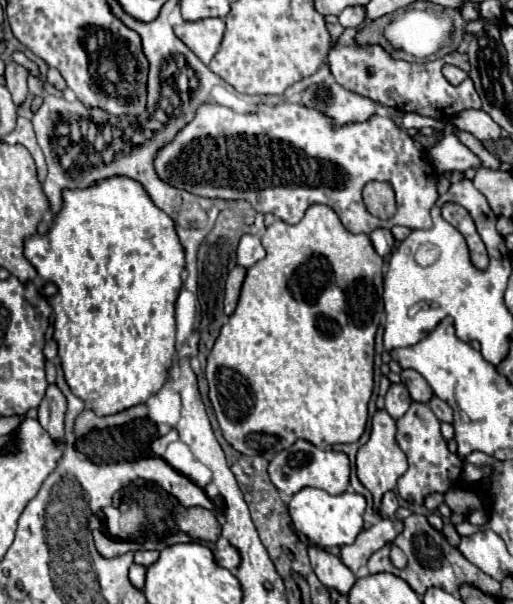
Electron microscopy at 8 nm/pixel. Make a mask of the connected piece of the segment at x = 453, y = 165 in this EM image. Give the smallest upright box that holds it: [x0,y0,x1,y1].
[428,122,480,174]

